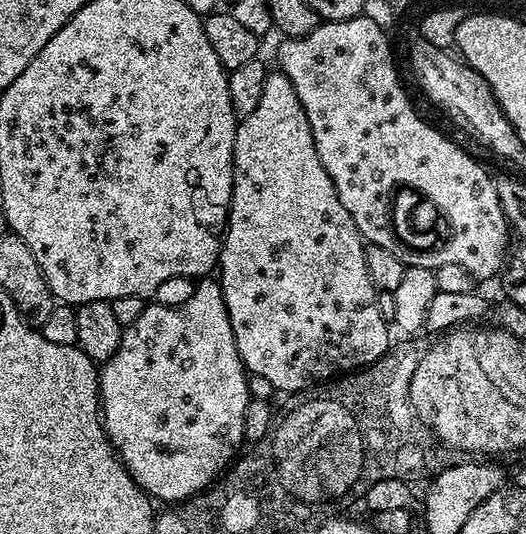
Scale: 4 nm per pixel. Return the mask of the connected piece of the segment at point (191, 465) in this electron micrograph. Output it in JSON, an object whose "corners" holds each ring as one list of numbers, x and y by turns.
{"corners":[[201,279,196,282,196,285,197,290,182,305,146,304,143,315,139,315,139,319,135,319,135,323,122,328,121,342,115,355,111,355,111,359,107,359,99,369,101,420,105,426,105,434,109,437,109,442,113,444,117,456,135,479,137,486,144,493,148,493,150,498,156,499,158,502,160,502,159,500,165,501,161,503,180,503,197,493,204,493,230,468,231,462,238,456,239,450,242,448,240,445,243,445,245,441,243,415,247,411,247,403,251,400,249,377,245,364,241,362,235,335,231,331,231,319,227,315,227,303,223,299,221,282,217,279]]}

